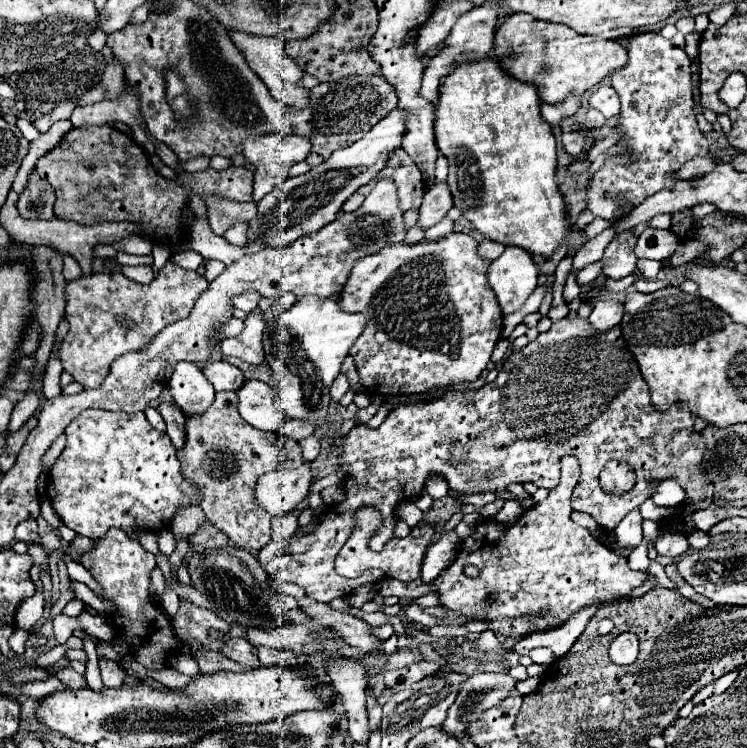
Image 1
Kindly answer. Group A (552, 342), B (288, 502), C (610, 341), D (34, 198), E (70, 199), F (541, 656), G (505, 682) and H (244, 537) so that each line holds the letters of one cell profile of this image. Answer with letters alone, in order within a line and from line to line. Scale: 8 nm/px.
A C
B
D
E
F
G
H

